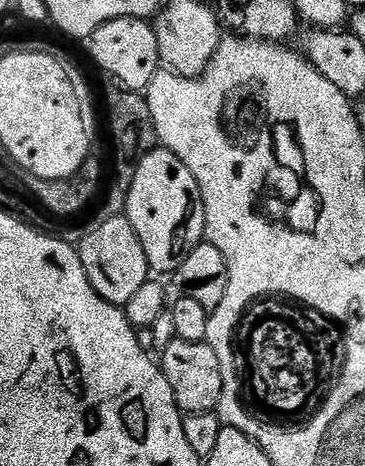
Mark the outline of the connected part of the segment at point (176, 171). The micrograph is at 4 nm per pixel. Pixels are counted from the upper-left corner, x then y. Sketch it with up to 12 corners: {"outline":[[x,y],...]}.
{"outline":[[175,152],[136,167],[124,217],[150,271],[205,237],[203,196]]}

